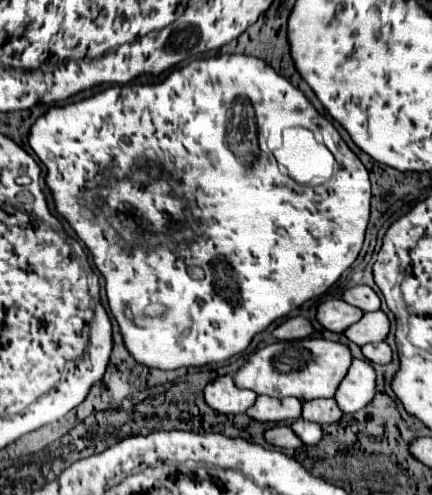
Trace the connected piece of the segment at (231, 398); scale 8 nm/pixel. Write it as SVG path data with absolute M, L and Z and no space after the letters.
M218 376L214 382L206 384L204 398L210 408L222 414L240 414L254 404L256 394L250 390L236 388L230 376Z

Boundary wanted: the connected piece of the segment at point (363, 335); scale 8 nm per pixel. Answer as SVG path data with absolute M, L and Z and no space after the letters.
M376 310L364 314L356 324L348 326L344 330L344 336L354 344L364 346L368 342L382 342L388 336L388 332L390 332L390 322L386 314L382 310Z

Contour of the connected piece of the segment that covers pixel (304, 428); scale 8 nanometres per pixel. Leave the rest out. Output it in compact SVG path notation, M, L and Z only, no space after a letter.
M296 420L290 424L292 430L296 430L296 436L306 444L306 446L314 446L316 442L322 440L322 428L314 422L306 422L306 420Z

